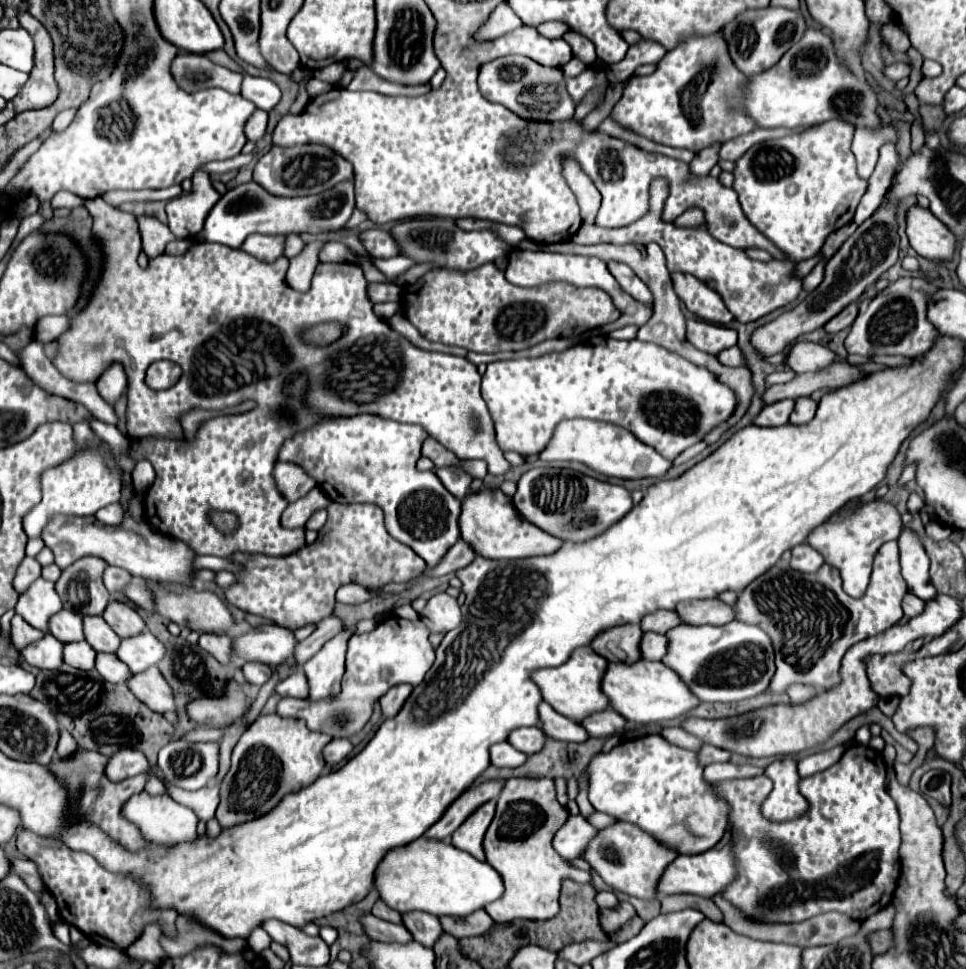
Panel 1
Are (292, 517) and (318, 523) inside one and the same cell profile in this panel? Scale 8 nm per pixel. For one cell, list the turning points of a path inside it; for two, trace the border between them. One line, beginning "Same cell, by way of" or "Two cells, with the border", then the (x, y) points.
Two cells, with the border (305, 526), (306, 522), (316, 511), (327, 510)

